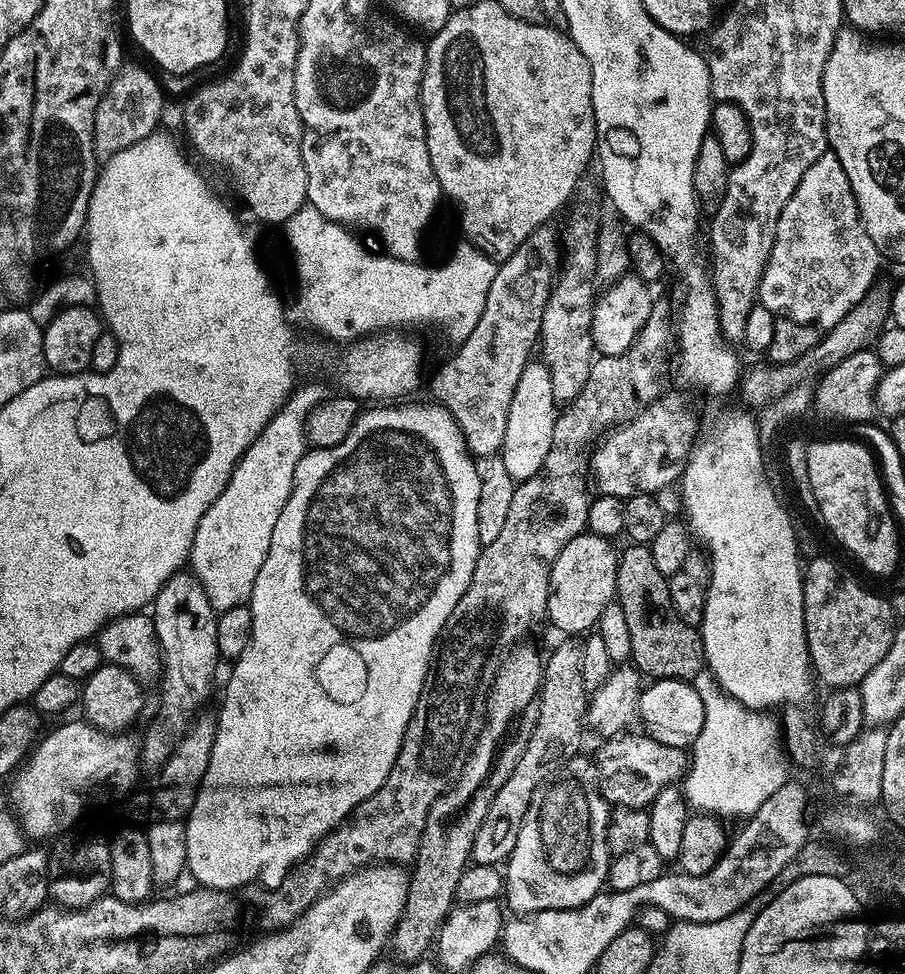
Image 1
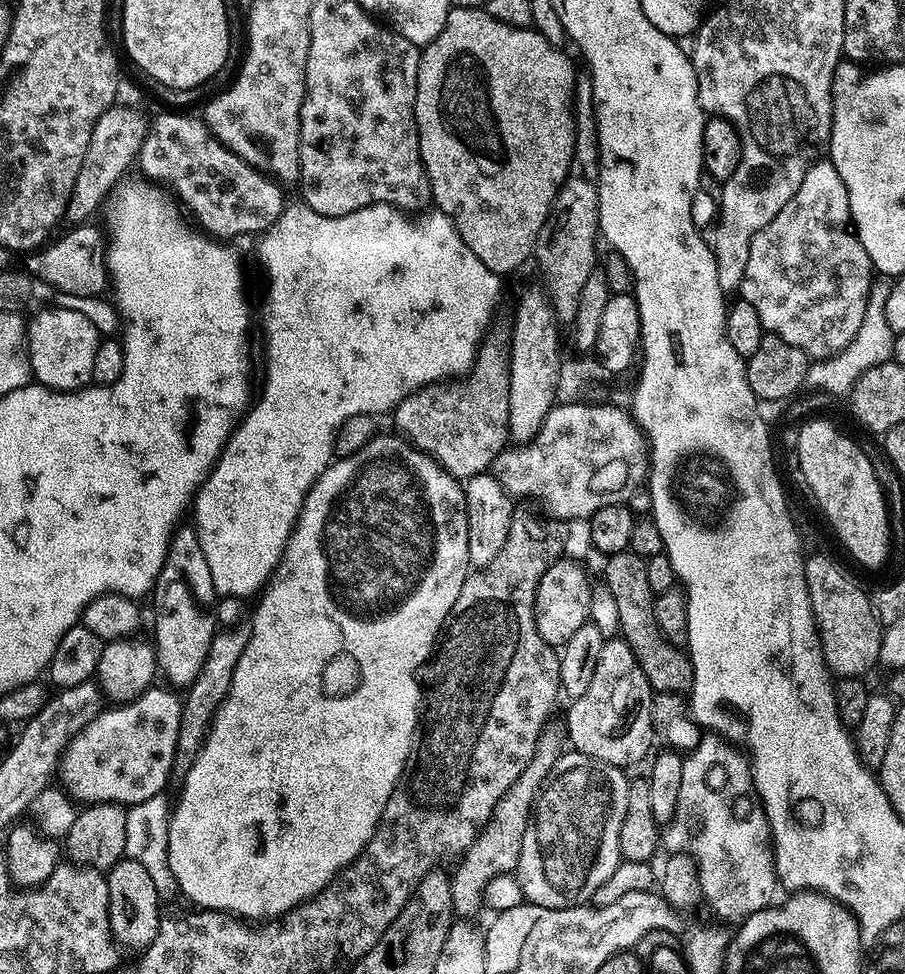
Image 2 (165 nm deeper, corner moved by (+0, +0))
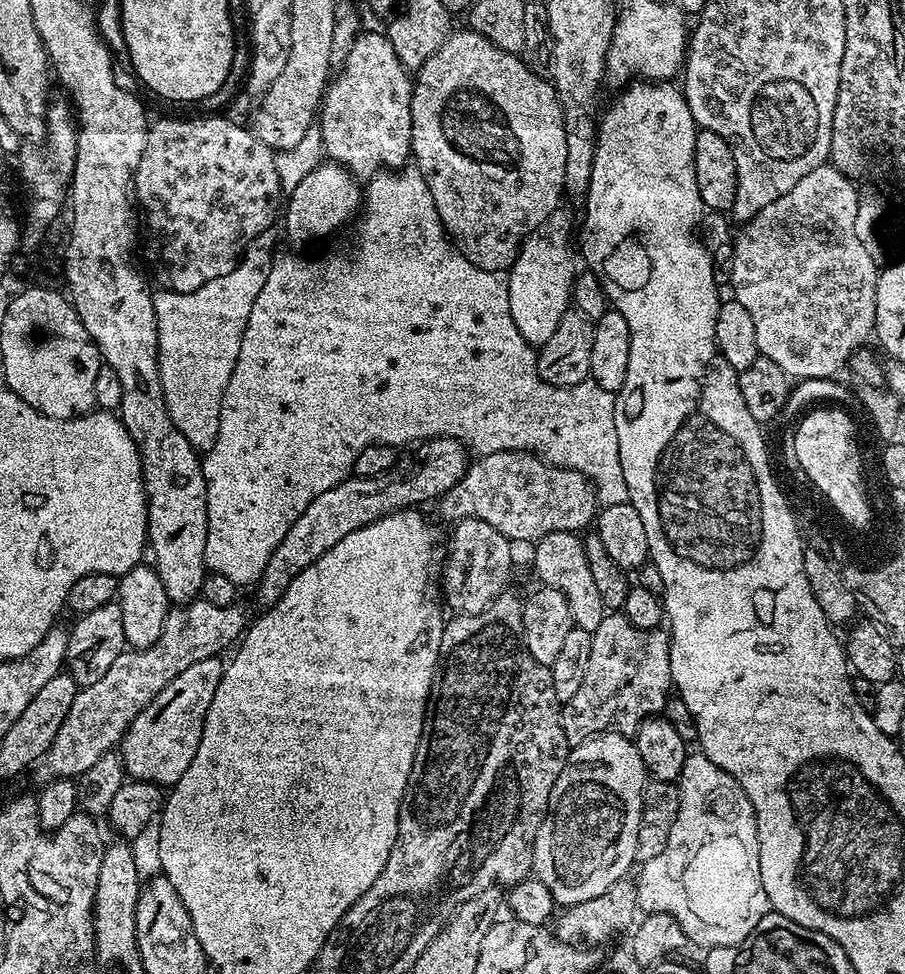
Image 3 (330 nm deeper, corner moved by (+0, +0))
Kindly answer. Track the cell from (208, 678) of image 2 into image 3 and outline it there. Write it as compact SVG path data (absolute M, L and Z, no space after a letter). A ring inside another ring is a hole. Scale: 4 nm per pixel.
M436 436L432 440L417 443L409 456L401 455L391 470L377 476L351 475L338 486L318 494L302 514L298 514L298 522L286 530L286 538L278 542L274 554L270 554L270 562L262 570L259 580L254 585L256 604L260 610L272 608L286 594L290 582L306 570L326 550L338 546L346 534L354 534L362 526L370 526L391 512L400 512L411 506L424 506L427 500L439 501L464 477L470 463L469 449L453 436Z

